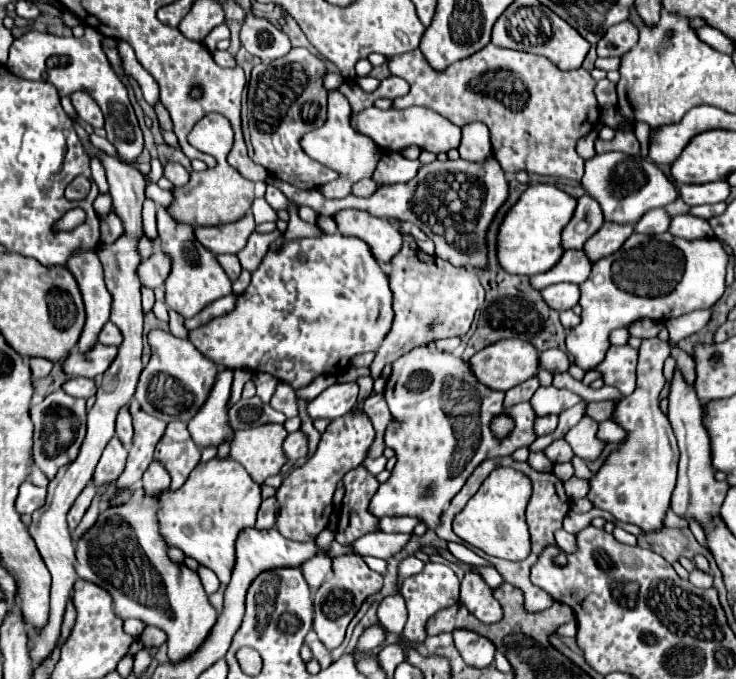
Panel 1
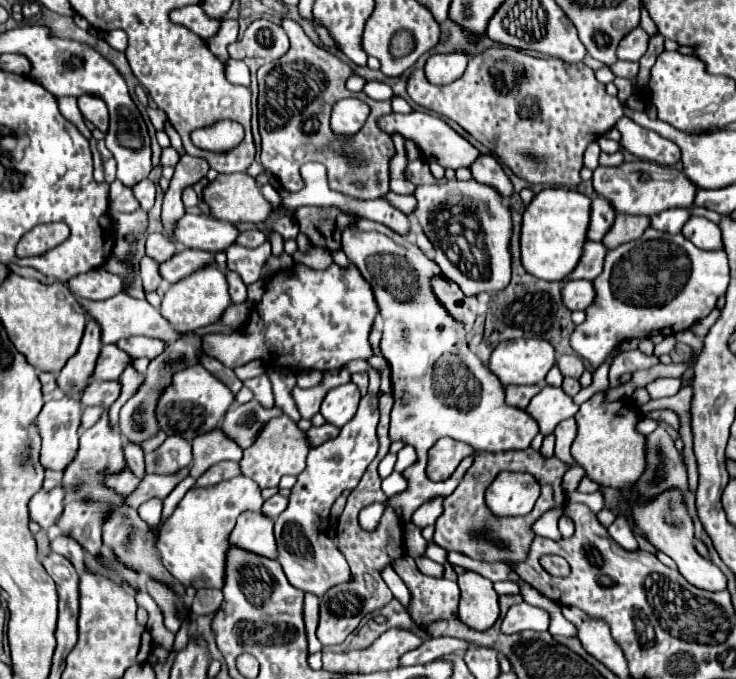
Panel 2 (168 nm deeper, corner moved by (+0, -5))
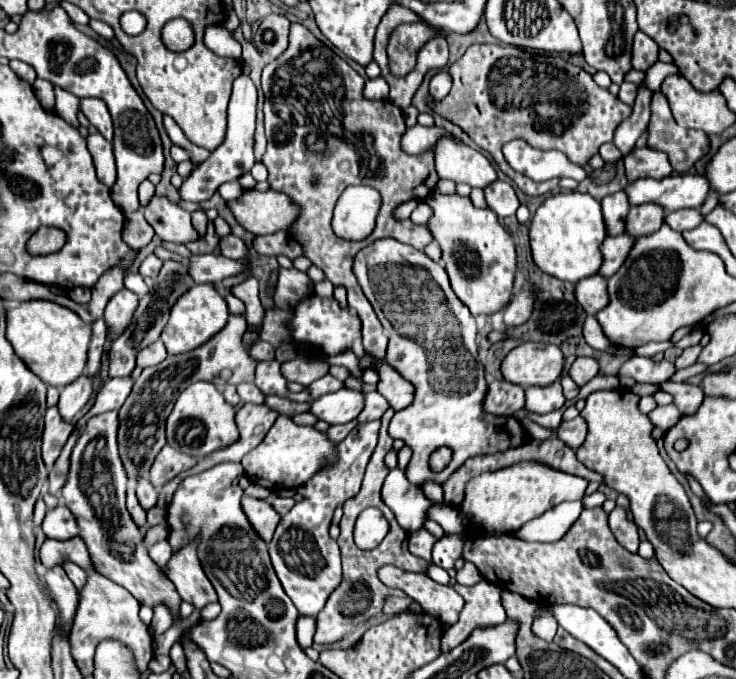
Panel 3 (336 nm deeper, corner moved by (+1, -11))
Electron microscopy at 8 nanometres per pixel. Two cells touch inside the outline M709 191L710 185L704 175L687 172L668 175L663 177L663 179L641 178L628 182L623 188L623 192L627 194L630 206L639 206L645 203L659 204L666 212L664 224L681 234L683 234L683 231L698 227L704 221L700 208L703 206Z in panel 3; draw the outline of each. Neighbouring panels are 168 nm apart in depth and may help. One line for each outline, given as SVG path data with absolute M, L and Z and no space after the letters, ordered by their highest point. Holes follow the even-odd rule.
M687 172L668 175L663 179L641 178L628 182L623 188L630 206L654 203L666 213L679 209L700 209L709 191L710 185L704 175Z
M679 209L666 213L664 224L667 224L673 231L683 234L683 231L694 229L704 221L700 209Z

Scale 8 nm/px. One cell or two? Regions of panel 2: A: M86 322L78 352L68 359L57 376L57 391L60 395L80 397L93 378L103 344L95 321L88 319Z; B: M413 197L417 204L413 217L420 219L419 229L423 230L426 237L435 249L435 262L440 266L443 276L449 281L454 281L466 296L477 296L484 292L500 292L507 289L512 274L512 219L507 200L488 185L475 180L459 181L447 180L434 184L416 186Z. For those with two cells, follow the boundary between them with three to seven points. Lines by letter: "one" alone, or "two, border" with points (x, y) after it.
A: one
B: one

